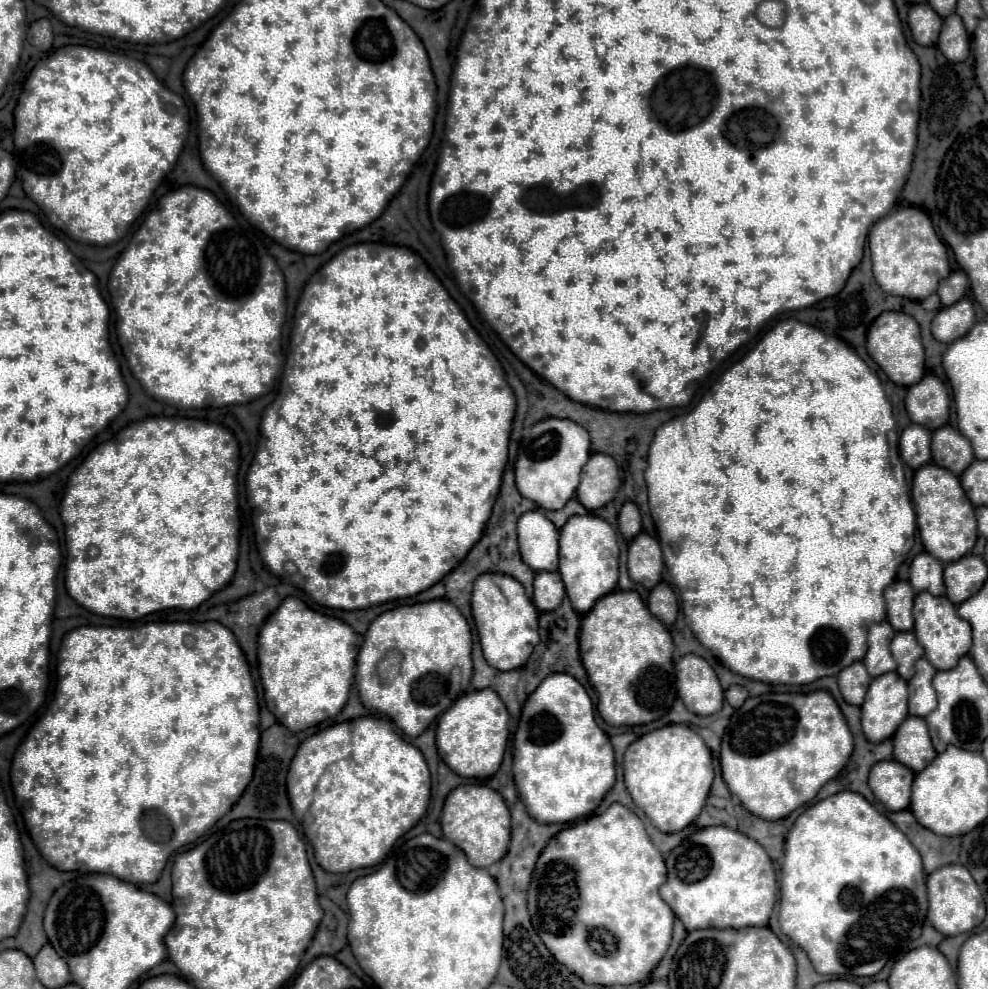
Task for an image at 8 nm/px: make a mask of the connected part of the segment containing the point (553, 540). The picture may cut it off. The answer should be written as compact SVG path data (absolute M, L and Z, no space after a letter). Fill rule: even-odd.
M534 509L518 519L518 545L532 571L558 569L558 529L544 511Z

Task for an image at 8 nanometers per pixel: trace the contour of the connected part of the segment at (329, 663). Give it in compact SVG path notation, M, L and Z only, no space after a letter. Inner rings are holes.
M298 597L284 599L258 635L258 669L270 713L290 731L338 715L350 693L358 647L360 637L348 623L312 611Z

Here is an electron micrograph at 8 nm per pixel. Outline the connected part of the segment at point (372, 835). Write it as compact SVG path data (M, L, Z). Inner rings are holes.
M358 717L352 721L344 721L344 723L334 723L332 727L308 737L306 741L302 741L302 745L298 747L290 769L288 769L288 799L290 799L290 807L292 813L296 815L296 819L302 823L306 837L310 839L312 847L314 847L314 859L316 863L330 871L330 873L348 873L352 869L360 869L360 867L374 867L378 865L384 855L392 849L392 845L396 843L398 837L402 837L408 829L412 829L416 825L416 821L426 813L428 809L428 801L430 801L430 771L428 765L424 761L424 755L420 753L420 749L416 749L414 745L410 745L408 741L404 741L396 731L394 725L388 719L382 717Z

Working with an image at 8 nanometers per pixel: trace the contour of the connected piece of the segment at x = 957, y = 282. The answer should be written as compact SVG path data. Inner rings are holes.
M954 271L950 277L940 281L938 295L942 305L952 305L964 297L964 291L968 287L968 277L964 271Z

